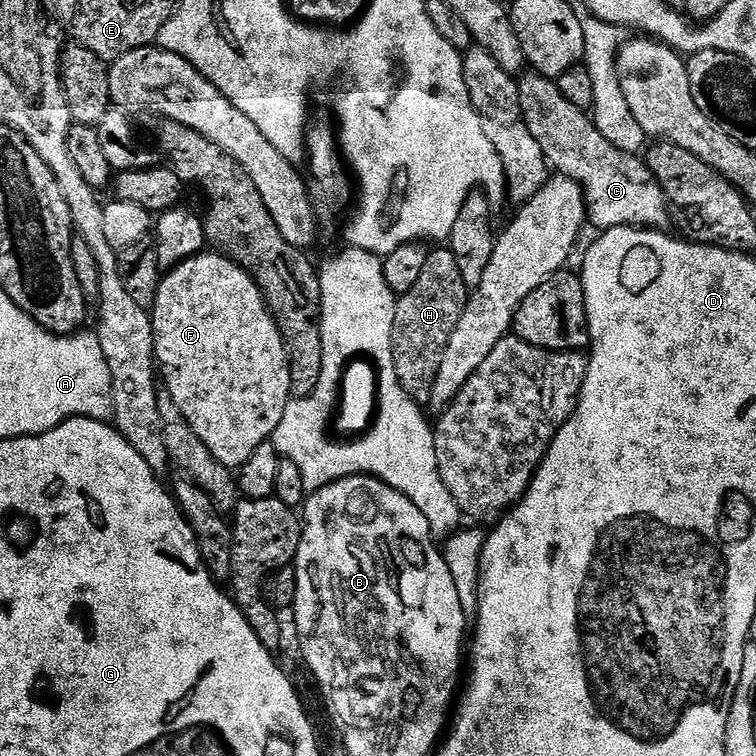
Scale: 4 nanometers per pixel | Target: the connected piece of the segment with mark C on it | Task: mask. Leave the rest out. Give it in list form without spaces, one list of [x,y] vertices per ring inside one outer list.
[[[524,74],[518,80],[520,105],[530,134],[542,146],[542,154],[559,175],[580,184],[588,208],[587,223],[596,230],[610,228],[650,228],[669,226],[670,205],[662,186],[652,176],[639,155],[615,148],[596,128],[596,121],[585,109],[566,102],[556,81],[544,76]]]

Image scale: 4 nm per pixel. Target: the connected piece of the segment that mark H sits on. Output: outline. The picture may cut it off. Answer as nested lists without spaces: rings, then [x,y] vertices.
[[[436,246],[429,251],[418,282],[397,299],[392,323],[392,357],[398,382],[412,400],[431,401],[442,354],[450,342],[450,334],[454,334],[454,326],[458,326],[458,318],[462,318],[462,310],[468,305],[469,295],[470,289],[462,282],[454,254],[447,246]]]

